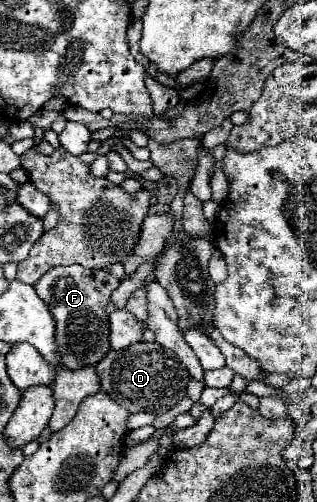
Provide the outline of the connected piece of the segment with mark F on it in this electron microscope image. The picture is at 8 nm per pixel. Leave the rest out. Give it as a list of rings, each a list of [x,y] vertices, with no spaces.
[[[80,264],[54,266],[40,282],[36,282],[36,294],[46,302],[56,320],[56,342],[62,356],[64,368],[82,368],[88,364],[98,364],[108,346],[108,314],[104,306],[110,302],[112,290],[120,284],[116,276],[108,270],[90,270]]]

